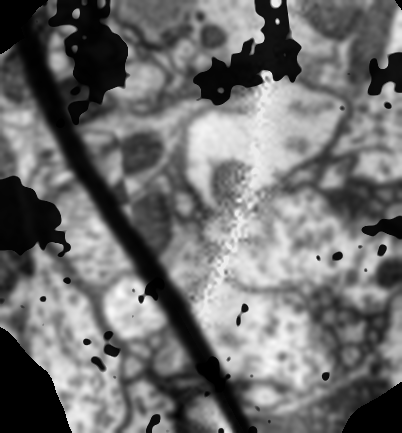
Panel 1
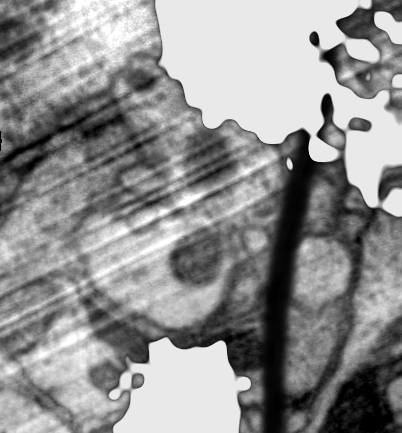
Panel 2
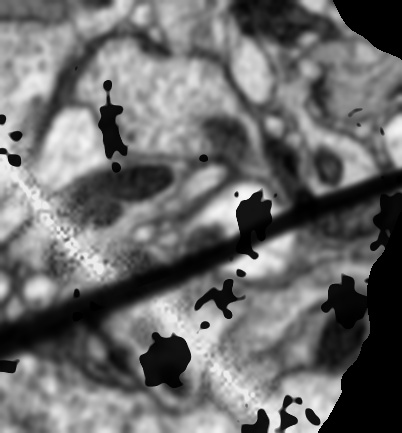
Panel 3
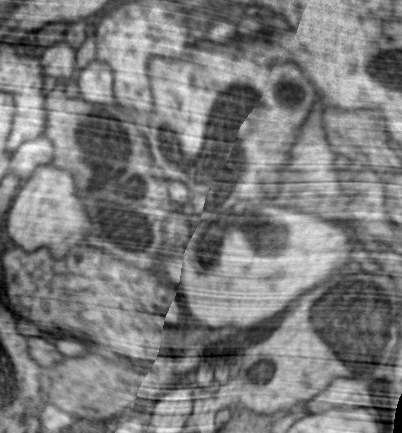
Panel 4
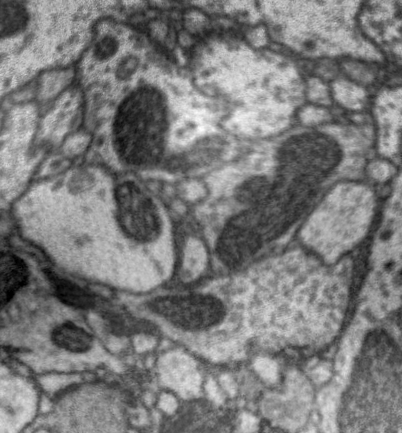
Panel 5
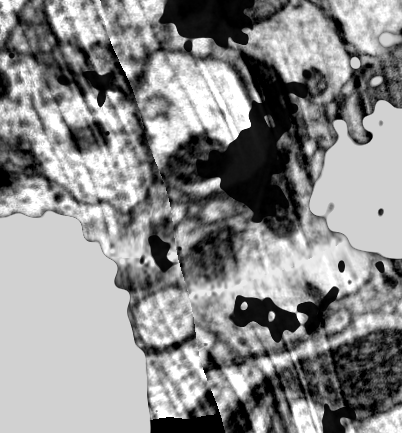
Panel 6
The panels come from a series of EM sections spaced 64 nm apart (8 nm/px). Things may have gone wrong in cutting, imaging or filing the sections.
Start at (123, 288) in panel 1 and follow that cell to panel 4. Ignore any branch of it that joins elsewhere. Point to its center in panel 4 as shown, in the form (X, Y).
(41, 214)

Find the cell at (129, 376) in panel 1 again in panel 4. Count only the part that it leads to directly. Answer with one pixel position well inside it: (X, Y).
(27, 158)

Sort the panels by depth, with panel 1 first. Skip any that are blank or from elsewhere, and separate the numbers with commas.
1, 6, 2, 5, 3, 4

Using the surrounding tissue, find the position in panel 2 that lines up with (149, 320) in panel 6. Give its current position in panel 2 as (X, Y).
(320, 250)

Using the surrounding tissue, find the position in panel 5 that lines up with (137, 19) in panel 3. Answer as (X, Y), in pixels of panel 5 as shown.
(320, 367)

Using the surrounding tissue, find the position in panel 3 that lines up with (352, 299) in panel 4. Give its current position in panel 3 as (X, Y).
(336, 220)

